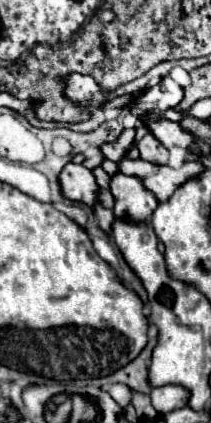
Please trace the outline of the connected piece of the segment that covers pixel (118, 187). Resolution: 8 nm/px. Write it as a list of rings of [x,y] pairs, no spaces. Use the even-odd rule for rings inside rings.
[[[116,172],[110,176],[110,192],[114,196],[114,214],[118,218],[130,218],[132,222],[148,222],[154,208],[158,206],[156,196],[136,180],[136,176],[126,176]]]

